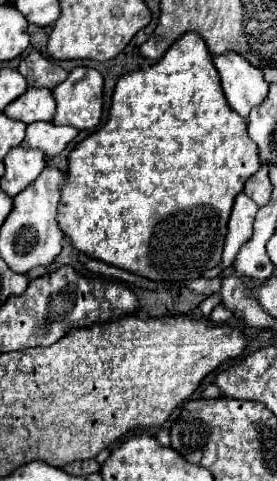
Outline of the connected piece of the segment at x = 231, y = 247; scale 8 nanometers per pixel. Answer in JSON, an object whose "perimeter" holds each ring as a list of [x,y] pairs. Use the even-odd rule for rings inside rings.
{"perimeter":[[[246,194],[236,196],[234,202],[236,204],[232,208],[232,216],[228,222],[228,236],[226,236],[226,244],[224,244],[222,266],[204,272],[202,275],[204,278],[216,278],[222,274],[224,268],[230,268],[234,264],[240,248],[252,238],[252,224],[254,224],[254,216],[258,212],[258,204],[254,200],[250,200]]]}

